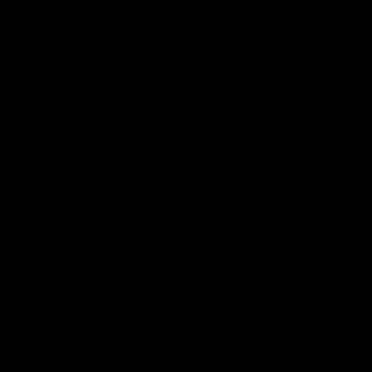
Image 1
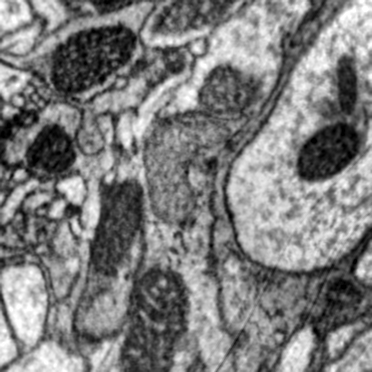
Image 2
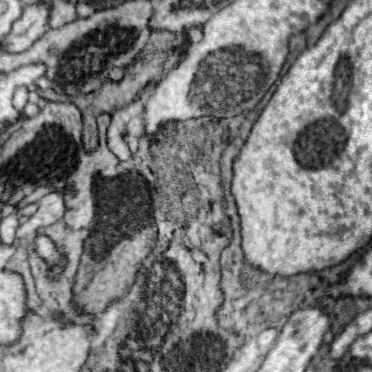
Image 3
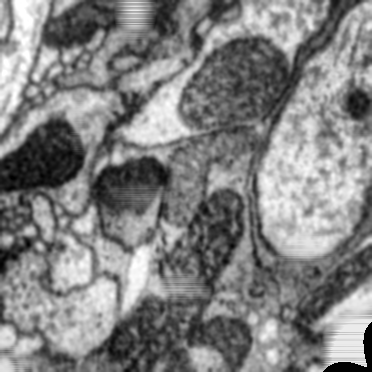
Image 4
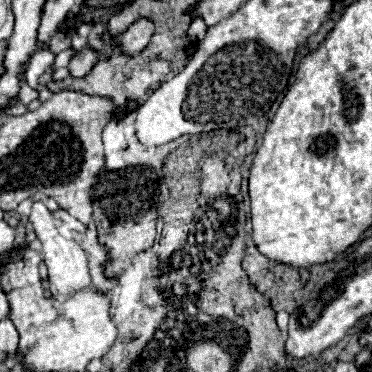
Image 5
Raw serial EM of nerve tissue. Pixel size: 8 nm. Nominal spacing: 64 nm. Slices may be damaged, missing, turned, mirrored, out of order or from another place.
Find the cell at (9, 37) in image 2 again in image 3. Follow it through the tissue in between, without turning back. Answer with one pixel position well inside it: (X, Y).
(24, 34)

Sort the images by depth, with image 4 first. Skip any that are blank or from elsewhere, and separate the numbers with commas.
4, 5, 3, 2

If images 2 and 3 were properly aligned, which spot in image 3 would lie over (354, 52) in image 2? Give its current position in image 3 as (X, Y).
(357, 53)

